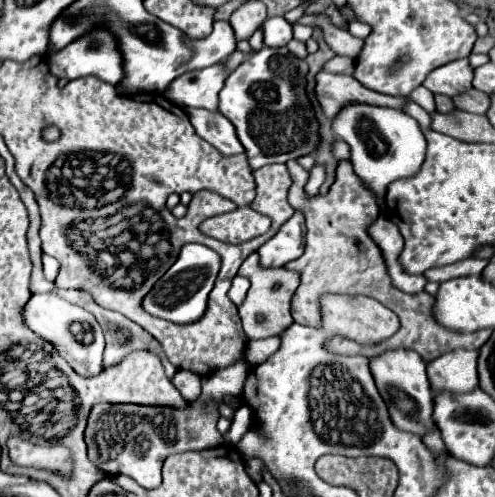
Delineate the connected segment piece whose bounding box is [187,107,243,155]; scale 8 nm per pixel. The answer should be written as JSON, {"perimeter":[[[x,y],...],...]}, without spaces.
{"perimeter":[[[187,108],[187,114],[197,135],[209,141],[223,155],[243,153],[239,145],[235,127],[220,112],[211,112],[203,108]]]}

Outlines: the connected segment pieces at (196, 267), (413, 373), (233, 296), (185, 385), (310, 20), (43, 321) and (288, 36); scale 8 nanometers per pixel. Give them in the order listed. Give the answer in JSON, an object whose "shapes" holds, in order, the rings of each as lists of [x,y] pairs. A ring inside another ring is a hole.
{"shapes":[[[[199,243],[183,245],[179,259],[171,265],[171,269],[155,283],[155,287],[143,299],[145,311],[149,311],[155,317],[181,323],[181,325],[201,319],[207,307],[207,295],[213,289],[219,267],[221,267],[221,257],[213,249]]],[[[395,349],[385,351],[381,355],[369,357],[369,371],[375,379],[375,385],[385,401],[387,407],[391,407],[391,419],[393,423],[409,433],[425,435],[429,427],[435,427],[435,421],[431,417],[433,413],[433,391],[431,383],[425,373],[425,361],[411,349]]],[[[236,275],[232,281],[228,296],[231,301],[239,306],[246,297],[246,293],[250,287],[250,282],[247,278]]],[[[177,371],[173,377],[173,385],[185,397],[185,401],[195,401],[201,395],[201,377],[189,371]]],[[[323,13],[317,15],[303,15],[301,17],[303,25],[311,25],[311,27],[319,27],[325,35],[327,45],[337,53],[337,55],[347,55],[351,59],[355,59],[363,47],[363,39],[353,37],[347,29],[341,29],[337,25],[331,23],[331,19]]],[[[43,293],[43,295],[33,295],[29,299],[29,303],[25,305],[23,317],[35,333],[39,333],[41,337],[45,337],[47,341],[51,341],[57,347],[57,351],[67,359],[67,363],[79,375],[91,377],[91,375],[97,375],[103,369],[101,359],[103,359],[105,339],[103,339],[103,331],[101,331],[93,313],[61,299],[57,293]],[[73,323],[81,323],[81,333],[71,331]]],[[[271,17],[263,23],[265,45],[267,47],[283,47],[293,39],[291,25],[283,17]]]]}

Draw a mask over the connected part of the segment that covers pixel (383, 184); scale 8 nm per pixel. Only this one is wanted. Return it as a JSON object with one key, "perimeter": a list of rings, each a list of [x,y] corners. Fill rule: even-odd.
{"perimeter":[[[349,105],[333,119],[333,131],[351,147],[351,163],[355,173],[375,193],[383,193],[395,179],[411,177],[425,161],[425,137],[419,123],[397,109]]]}

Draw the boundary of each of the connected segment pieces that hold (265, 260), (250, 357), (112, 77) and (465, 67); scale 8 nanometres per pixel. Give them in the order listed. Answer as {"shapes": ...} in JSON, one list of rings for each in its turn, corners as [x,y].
{"shapes":[[[[295,213],[275,237],[271,237],[265,245],[259,247],[261,265],[265,267],[283,267],[287,261],[301,257],[303,253],[303,215]]],[[[267,337],[267,339],[259,339],[259,341],[249,341],[247,349],[245,349],[245,357],[247,361],[255,367],[263,361],[267,361],[269,355],[273,355],[281,345],[279,337]]],[[[101,27],[101,29],[93,29],[93,33],[85,33],[85,37],[79,37],[77,41],[69,43],[65,49],[57,51],[57,53],[49,53],[47,57],[47,65],[49,71],[55,77],[65,77],[65,79],[79,79],[79,77],[87,77],[87,75],[95,75],[99,79],[103,79],[105,83],[111,85],[119,85],[123,73],[123,61],[121,61],[121,51],[117,49],[117,37],[113,37],[109,33],[109,29]]],[[[457,59],[457,61],[451,61],[451,63],[435,69],[425,79],[423,85],[429,91],[433,91],[435,95],[443,93],[443,95],[455,97],[455,95],[469,91],[473,87],[471,81],[473,81],[473,67],[469,65],[467,59]]]]}

